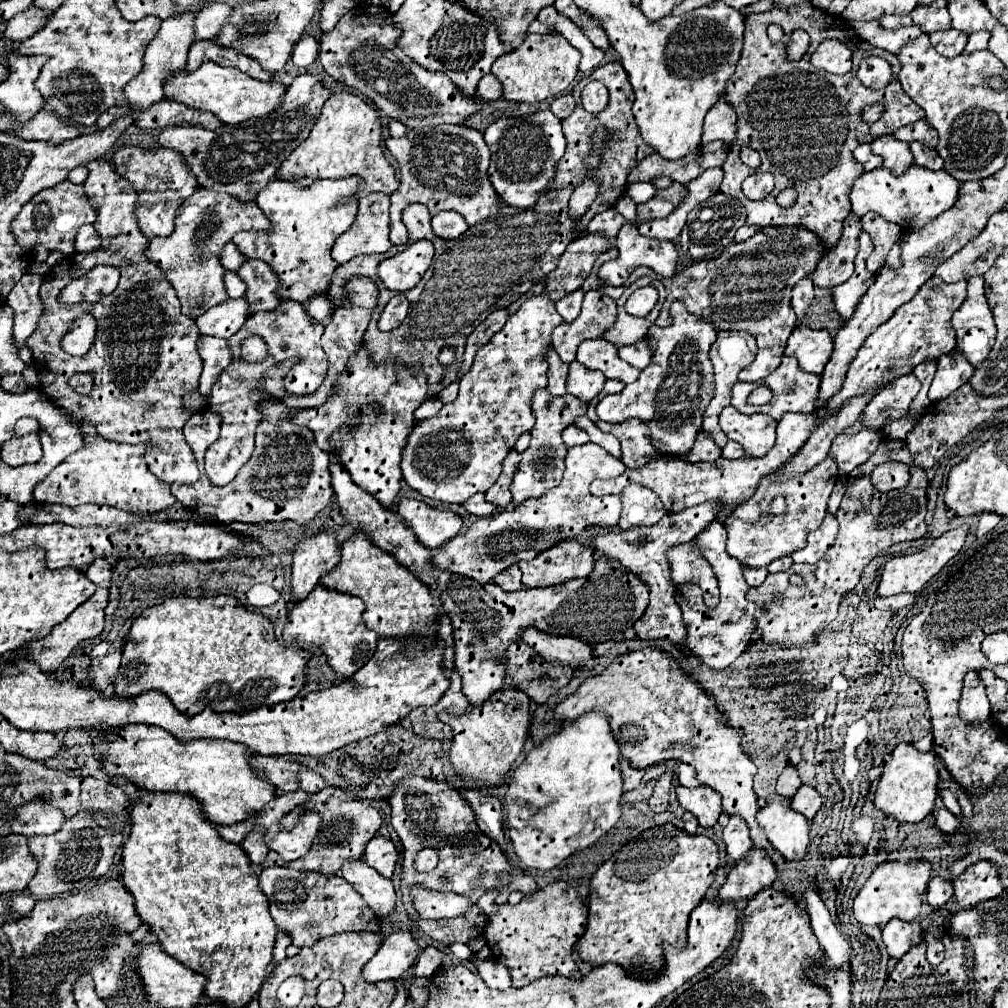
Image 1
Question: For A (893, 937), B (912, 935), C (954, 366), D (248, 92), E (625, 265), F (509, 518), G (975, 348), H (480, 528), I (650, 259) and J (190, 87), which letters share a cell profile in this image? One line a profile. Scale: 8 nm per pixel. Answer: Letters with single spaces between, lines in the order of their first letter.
A B
C
D J
E I
F H
G

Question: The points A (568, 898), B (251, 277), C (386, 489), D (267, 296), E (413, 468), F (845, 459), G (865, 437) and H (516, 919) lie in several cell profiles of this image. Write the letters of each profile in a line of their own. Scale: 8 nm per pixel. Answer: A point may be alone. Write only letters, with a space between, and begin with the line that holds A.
A H
B D
C
E
F G

